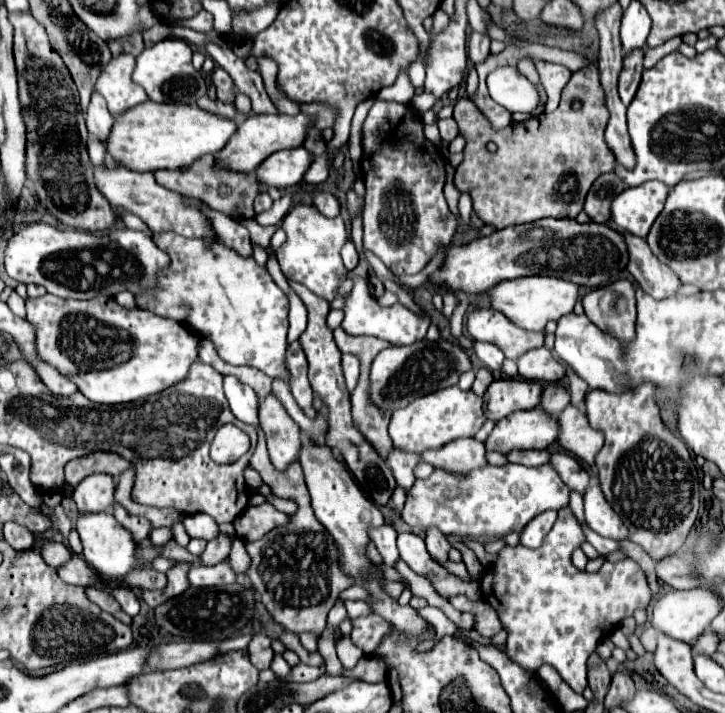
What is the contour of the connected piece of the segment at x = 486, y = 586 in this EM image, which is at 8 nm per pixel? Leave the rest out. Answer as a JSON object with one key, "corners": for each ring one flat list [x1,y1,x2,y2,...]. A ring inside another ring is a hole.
{"corners":[[566,507,558,511,554,527,550,529,546,541,542,541,538,549,526,549,522,543,518,543,516,547,506,545,498,553,498,559,492,565,492,569,488,569,480,577,480,589,484,593,484,601,488,601,496,609,502,629,508,631,506,655,518,665,522,665,522,669,534,673,544,663,552,665,562,677,562,681,566,681,576,693,582,693,584,687,588,685,586,661,596,651,596,645,604,637,604,633,608,635,616,625,620,625,622,619,632,617,636,609,646,609,650,603,650,589,646,583,646,575,632,559,624,559,618,563,606,561,596,573,586,573,576,569,570,561,570,555,580,545,580,541,584,541,580,523]]}

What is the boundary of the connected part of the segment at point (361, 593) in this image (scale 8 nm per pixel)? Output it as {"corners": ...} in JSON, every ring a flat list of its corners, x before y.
{"corners":[[355,583,349,588,345,589,340,593,339,597,342,601,352,599,352,600,365,600,369,598,369,592,365,590,360,584]]}

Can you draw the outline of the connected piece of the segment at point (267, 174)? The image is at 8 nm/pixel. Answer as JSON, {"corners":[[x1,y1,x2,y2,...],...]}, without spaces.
{"corners":[[304,147,278,151,266,157,262,165,258,165,256,177,268,187,288,189,302,181,310,163,312,163,312,153]]}

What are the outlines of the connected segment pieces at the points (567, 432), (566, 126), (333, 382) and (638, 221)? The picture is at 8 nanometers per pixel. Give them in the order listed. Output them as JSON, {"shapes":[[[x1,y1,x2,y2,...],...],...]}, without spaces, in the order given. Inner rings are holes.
{"shapes":[[[568,405,558,415,556,443,586,461,588,465,594,465,596,453,604,443,604,435,596,429,590,429,588,419,580,409]],[[588,65,576,73,572,73,572,79,562,91,562,101,558,109,550,115,538,115,530,121,516,127,516,137,512,135,514,125,508,125,502,131,494,131,488,123,488,119,478,111,478,107,468,99,460,97,454,105,454,119,458,121,460,133,466,135,466,147,464,147,464,161,458,165,454,175,454,185,460,193,468,193,472,197,474,213,486,223,496,229,504,229,510,225,530,223,544,217,570,217,574,219,582,207,588,189,600,177,604,171,614,171,616,157,610,153,606,141,604,141,604,129,610,113,606,109,606,93,600,85,598,67],[580,101,580,109,574,109,572,103],[486,143,496,143,498,165,488,165,492,161,492,153,486,149],[558,155,564,155,564,163,558,163]],[[290,281,290,287,292,291,302,299,302,303,306,305,308,309,308,327,306,331,300,335,300,345,306,353,306,359,308,359,308,379,310,379,310,385,312,389,322,397,322,401,326,403,328,407,328,445,338,449,344,457,344,463,346,467,350,469,350,473,354,475,354,479,358,481,358,487,366,493,366,497,370,497,374,503,378,505,386,505,392,497,392,491,396,487,396,481,394,481,394,475,388,467,388,463,378,457,378,453,372,449,372,445,360,435,360,431,356,429,354,421,352,421,352,415,350,415,350,395,348,395,348,389,344,385,344,377,342,377,342,365,340,365,340,359,342,359,342,353,340,349,336,347,334,343,334,337,332,337,332,331,326,327,326,315,330,311,330,305,316,297,312,291,308,291,304,285,298,285,296,281]],[[646,181,634,189,622,191,612,201,612,219,620,231,646,237,654,219,664,209,668,187,662,181]]]}

